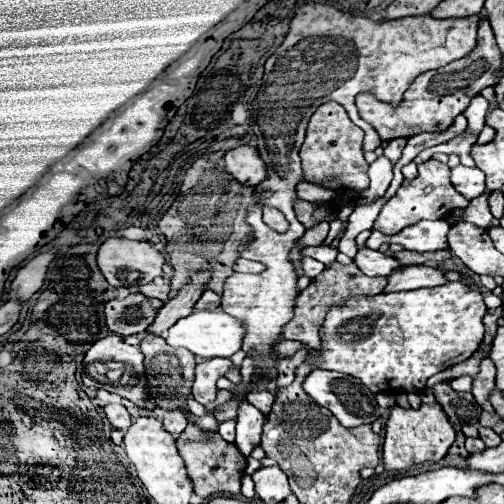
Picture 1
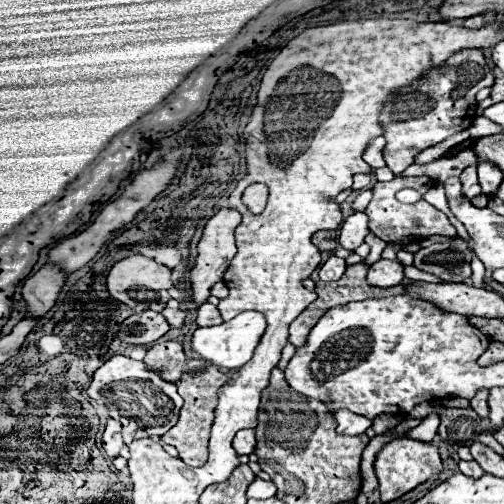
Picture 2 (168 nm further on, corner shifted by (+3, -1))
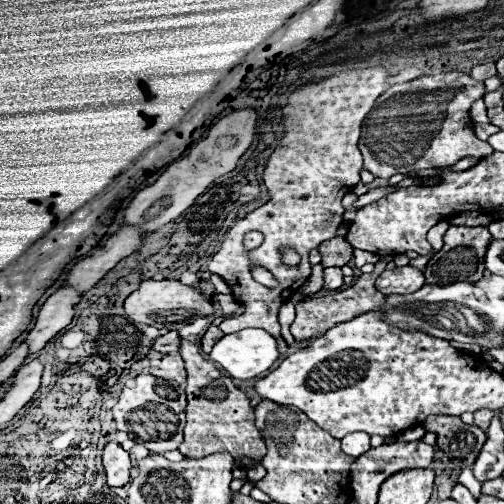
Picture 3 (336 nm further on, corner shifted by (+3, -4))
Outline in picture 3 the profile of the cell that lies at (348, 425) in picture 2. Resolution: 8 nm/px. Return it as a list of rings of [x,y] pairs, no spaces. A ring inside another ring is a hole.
[[[353,432],[341,440],[341,450],[351,458],[365,454],[369,448],[371,448],[371,442],[365,432]]]

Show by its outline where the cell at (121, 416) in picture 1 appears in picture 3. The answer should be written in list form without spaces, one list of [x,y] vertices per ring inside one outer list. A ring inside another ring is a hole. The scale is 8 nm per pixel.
[[[109,442],[103,452],[103,466],[107,476],[107,484],[111,488],[125,486],[130,480],[131,460],[129,454],[115,442]]]

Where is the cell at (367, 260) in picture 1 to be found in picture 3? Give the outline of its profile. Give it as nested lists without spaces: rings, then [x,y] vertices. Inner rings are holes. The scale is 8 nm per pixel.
[[[413,266],[385,270],[377,276],[375,288],[383,294],[411,294],[423,286],[423,272]]]

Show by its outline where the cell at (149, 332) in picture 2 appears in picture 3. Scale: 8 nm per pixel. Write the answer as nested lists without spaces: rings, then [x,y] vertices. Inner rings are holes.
[[[171,330],[167,336],[159,336],[155,342],[153,342],[153,348],[161,354],[171,354],[171,352],[179,352],[181,348],[181,336]]]

